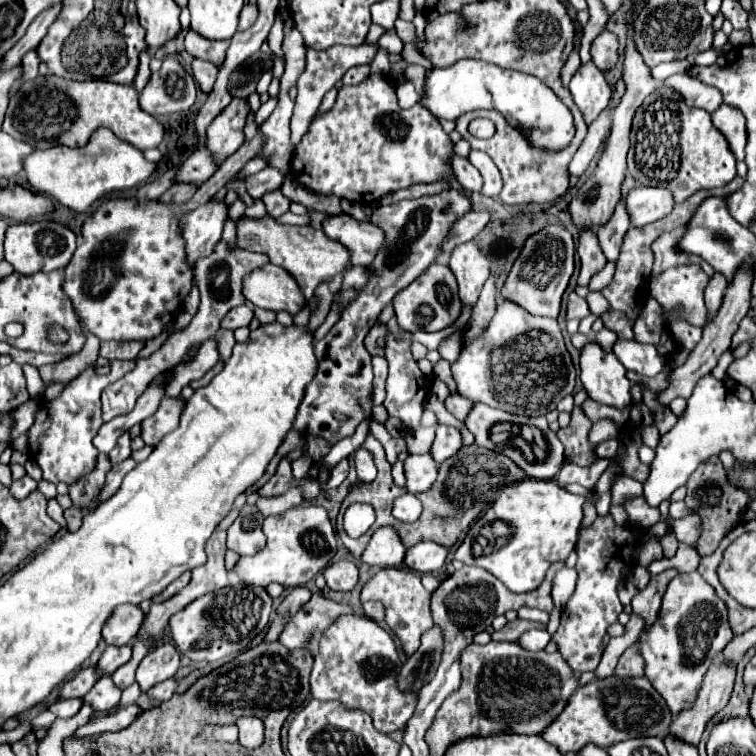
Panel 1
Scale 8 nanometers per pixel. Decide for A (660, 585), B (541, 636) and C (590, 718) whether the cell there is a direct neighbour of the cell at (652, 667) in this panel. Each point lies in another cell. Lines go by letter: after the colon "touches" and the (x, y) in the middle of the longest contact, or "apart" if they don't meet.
A: touches (661, 600)
B: apart
C: touches (660, 695)

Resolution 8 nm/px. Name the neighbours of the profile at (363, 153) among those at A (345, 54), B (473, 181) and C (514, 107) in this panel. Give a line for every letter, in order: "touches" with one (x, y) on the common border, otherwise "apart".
A: touches (301, 139)
B: touches (451, 167)
C: touches (428, 110)

